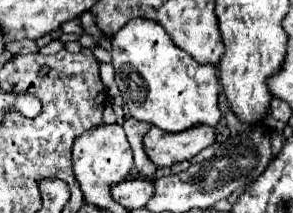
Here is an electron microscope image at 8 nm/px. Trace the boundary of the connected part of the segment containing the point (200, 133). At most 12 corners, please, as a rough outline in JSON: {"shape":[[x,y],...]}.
{"shape":[[152,126],[144,150],[156,166],[192,160],[212,146],[216,128],[176,134]]}

